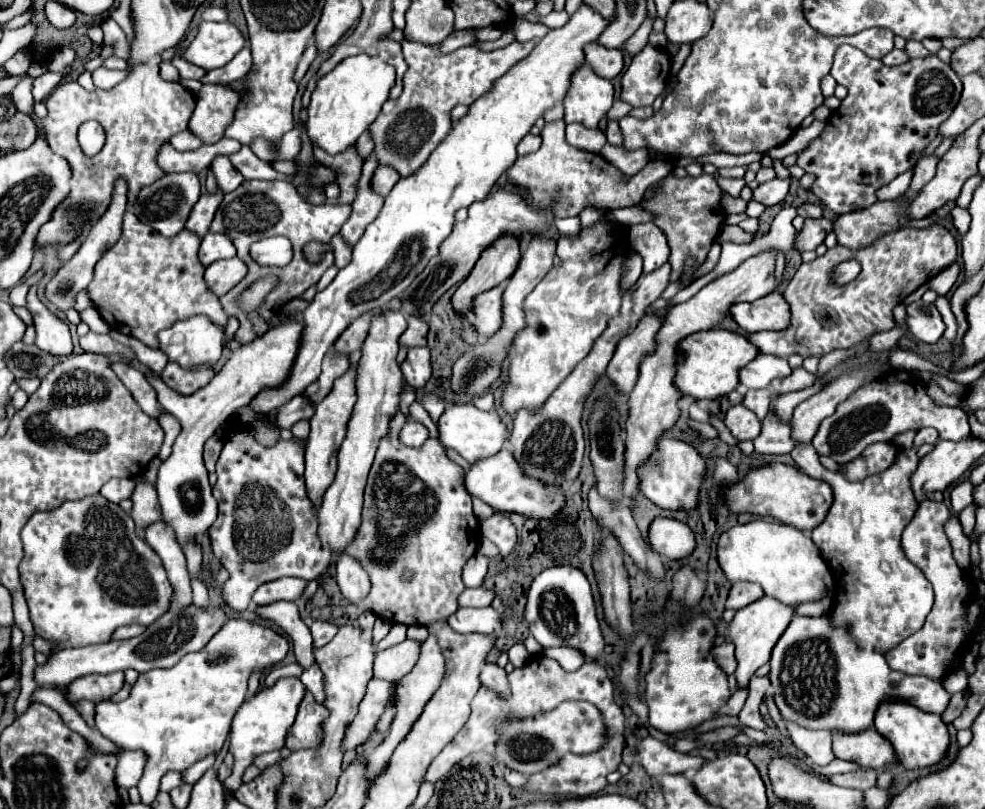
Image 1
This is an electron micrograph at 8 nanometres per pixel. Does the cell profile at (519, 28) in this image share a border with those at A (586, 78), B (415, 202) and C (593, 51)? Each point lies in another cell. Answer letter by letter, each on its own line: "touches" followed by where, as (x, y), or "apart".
A: apart
B: touches (544, 35)
C: apart

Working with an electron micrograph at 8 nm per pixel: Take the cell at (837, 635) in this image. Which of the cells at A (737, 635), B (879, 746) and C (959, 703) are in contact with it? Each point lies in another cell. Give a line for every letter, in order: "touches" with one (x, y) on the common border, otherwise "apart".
A: touches (779, 637)
B: touches (852, 731)
C: touches (947, 704)

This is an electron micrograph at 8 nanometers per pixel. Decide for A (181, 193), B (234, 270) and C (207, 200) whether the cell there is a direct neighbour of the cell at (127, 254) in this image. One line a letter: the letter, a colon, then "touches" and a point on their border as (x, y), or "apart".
A: touches (152, 227)
B: touches (207, 284)
C: touches (194, 231)

